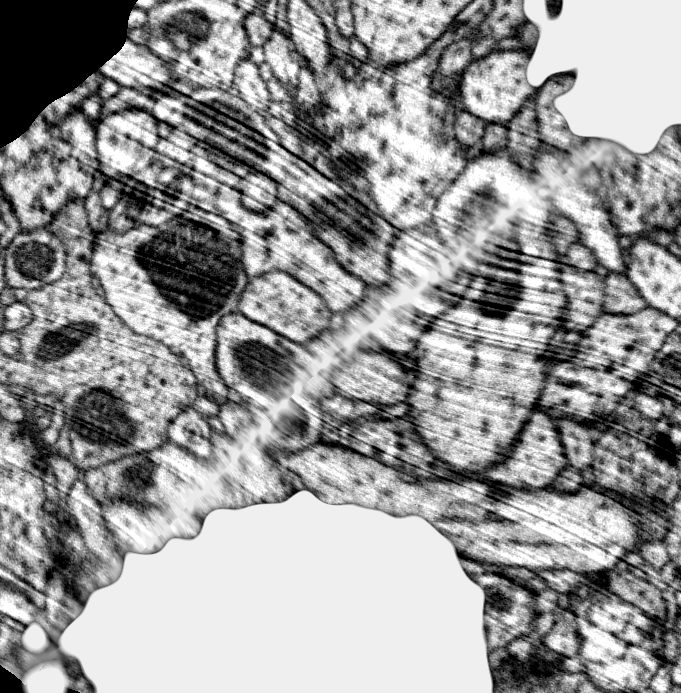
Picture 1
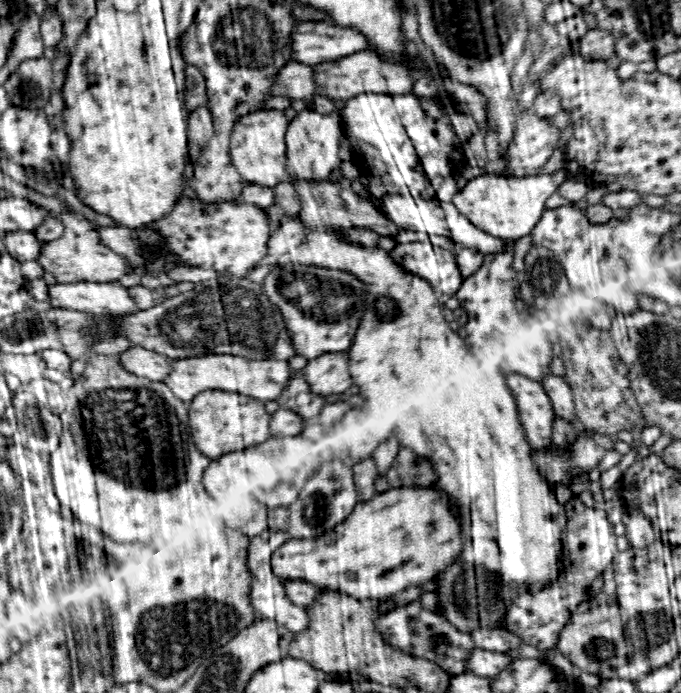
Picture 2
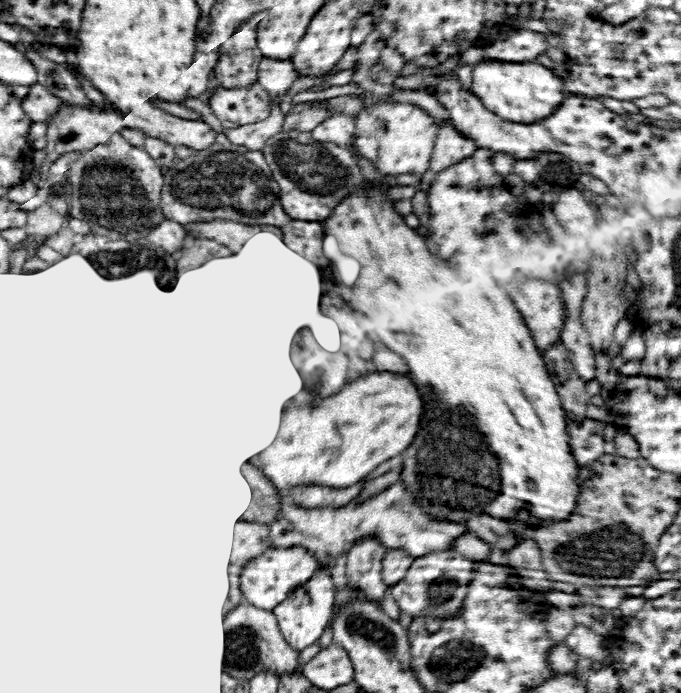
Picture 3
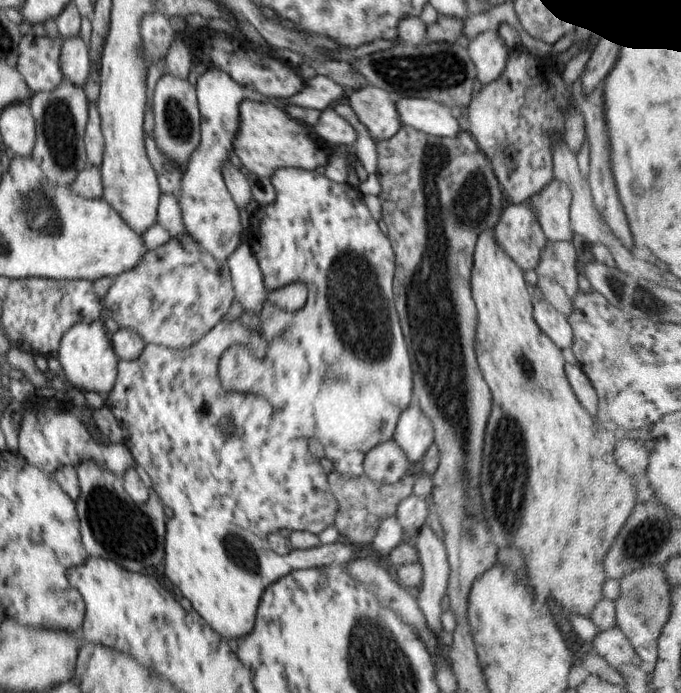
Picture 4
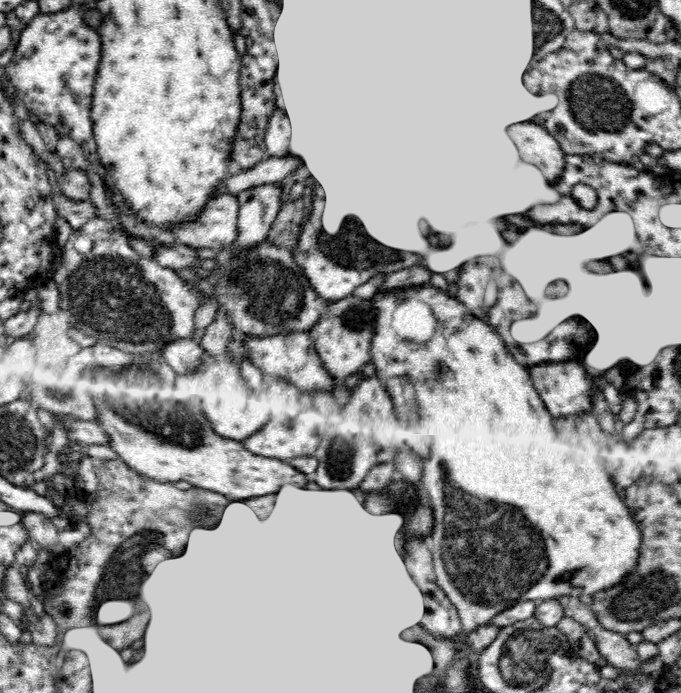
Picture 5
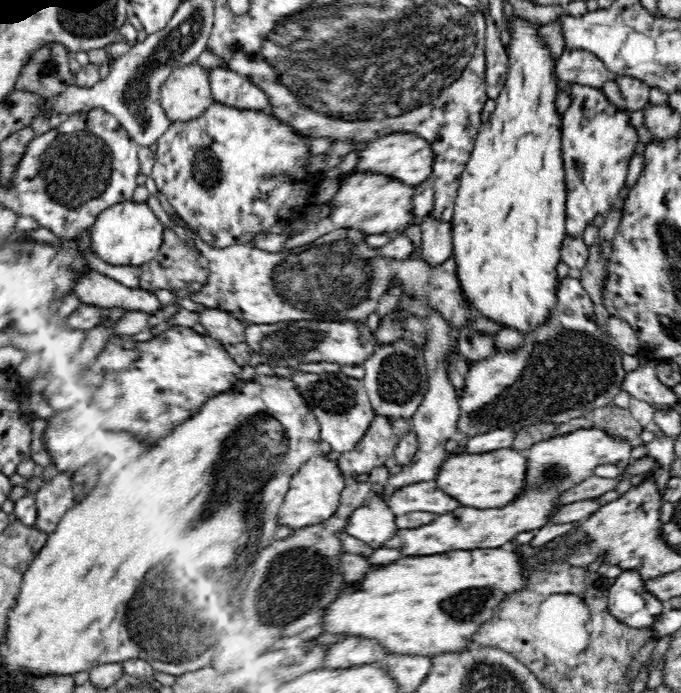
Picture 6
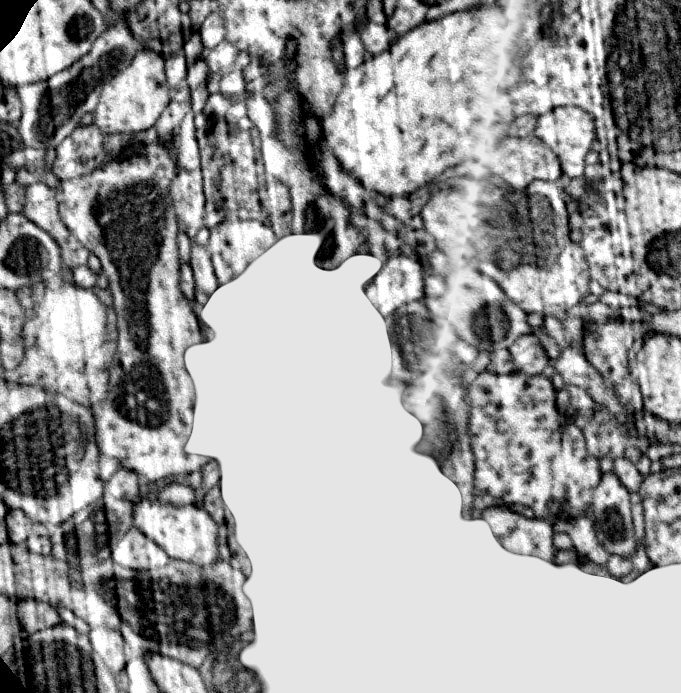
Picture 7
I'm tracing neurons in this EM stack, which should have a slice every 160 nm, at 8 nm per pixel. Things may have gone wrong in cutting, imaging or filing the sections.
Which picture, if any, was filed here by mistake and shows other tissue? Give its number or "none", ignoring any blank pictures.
4

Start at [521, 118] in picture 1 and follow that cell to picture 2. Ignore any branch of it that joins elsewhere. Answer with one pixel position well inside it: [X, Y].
[325, 205]

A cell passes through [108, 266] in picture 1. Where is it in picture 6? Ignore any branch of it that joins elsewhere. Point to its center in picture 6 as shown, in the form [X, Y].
[561, 462]

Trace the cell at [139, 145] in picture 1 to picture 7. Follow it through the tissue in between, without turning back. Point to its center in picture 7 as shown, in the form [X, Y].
[135, 99]

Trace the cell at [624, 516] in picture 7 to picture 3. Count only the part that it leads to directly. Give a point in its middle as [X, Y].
[574, 212]

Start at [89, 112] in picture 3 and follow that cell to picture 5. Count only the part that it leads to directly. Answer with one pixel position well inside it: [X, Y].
[216, 223]

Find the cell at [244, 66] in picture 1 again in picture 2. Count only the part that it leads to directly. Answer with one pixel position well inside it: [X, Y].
[100, 299]

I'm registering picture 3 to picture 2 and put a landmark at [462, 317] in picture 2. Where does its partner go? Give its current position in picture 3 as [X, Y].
[425, 208]

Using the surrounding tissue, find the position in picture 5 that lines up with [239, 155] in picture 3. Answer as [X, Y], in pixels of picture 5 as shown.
[245, 235]

